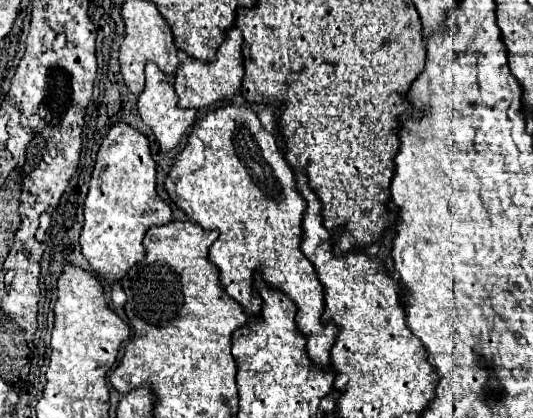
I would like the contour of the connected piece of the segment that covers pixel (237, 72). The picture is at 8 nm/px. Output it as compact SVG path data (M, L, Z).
M238 28L228 30L224 42L220 44L218 52L216 52L216 60L214 62L198 62L198 60L188 60L184 64L178 66L176 70L176 80L174 80L174 88L178 94L178 106L180 108L208 108L220 100L230 98L240 86L242 86L242 78L244 78L244 62L242 62L242 34Z

